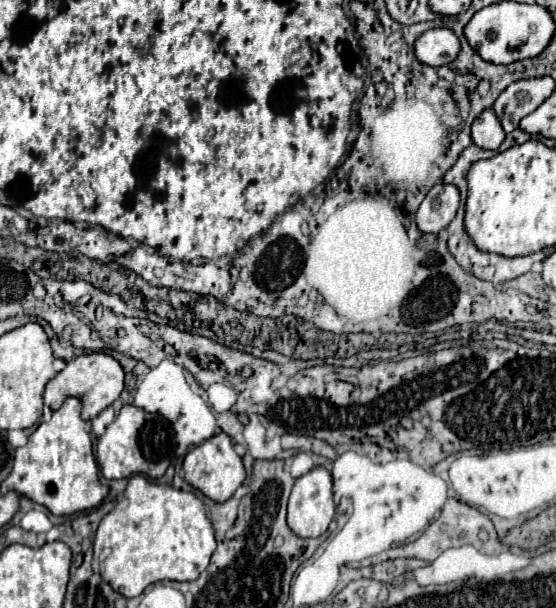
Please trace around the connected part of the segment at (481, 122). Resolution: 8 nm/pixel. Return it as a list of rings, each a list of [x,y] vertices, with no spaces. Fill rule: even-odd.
[[[486,108],[474,122],[472,122],[472,142],[486,150],[496,150],[504,140],[504,130],[498,116]]]

